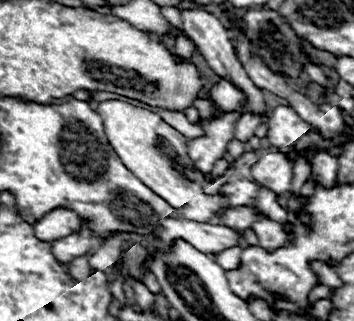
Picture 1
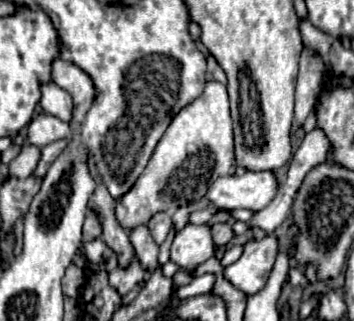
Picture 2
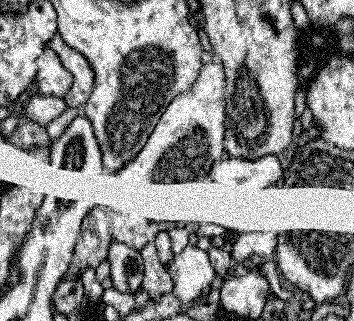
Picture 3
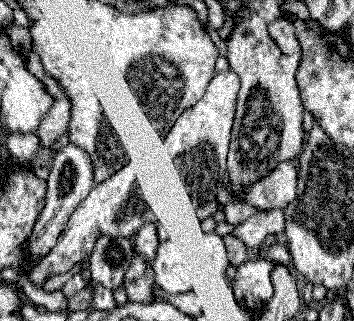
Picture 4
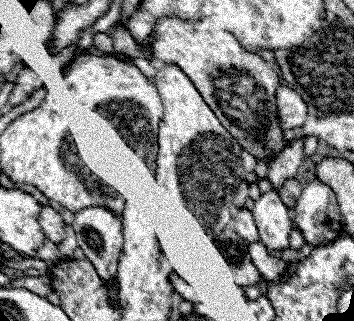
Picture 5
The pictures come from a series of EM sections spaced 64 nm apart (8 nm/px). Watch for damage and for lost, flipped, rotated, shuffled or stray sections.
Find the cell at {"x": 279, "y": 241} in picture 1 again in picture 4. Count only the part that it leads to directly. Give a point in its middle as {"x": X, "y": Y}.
{"x": 105, "y": 298}

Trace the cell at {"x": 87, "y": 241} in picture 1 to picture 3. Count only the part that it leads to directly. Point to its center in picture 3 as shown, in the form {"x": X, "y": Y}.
{"x": 54, "y": 80}

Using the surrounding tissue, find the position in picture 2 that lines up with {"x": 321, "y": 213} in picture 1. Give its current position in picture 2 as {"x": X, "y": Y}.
{"x": 166, "y": 302}

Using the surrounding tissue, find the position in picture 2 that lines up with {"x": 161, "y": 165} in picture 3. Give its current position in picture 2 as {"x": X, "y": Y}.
{"x": 161, "y": 184}

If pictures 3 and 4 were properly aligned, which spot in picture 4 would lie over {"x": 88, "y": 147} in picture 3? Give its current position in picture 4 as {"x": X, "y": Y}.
{"x": 77, "y": 173}

